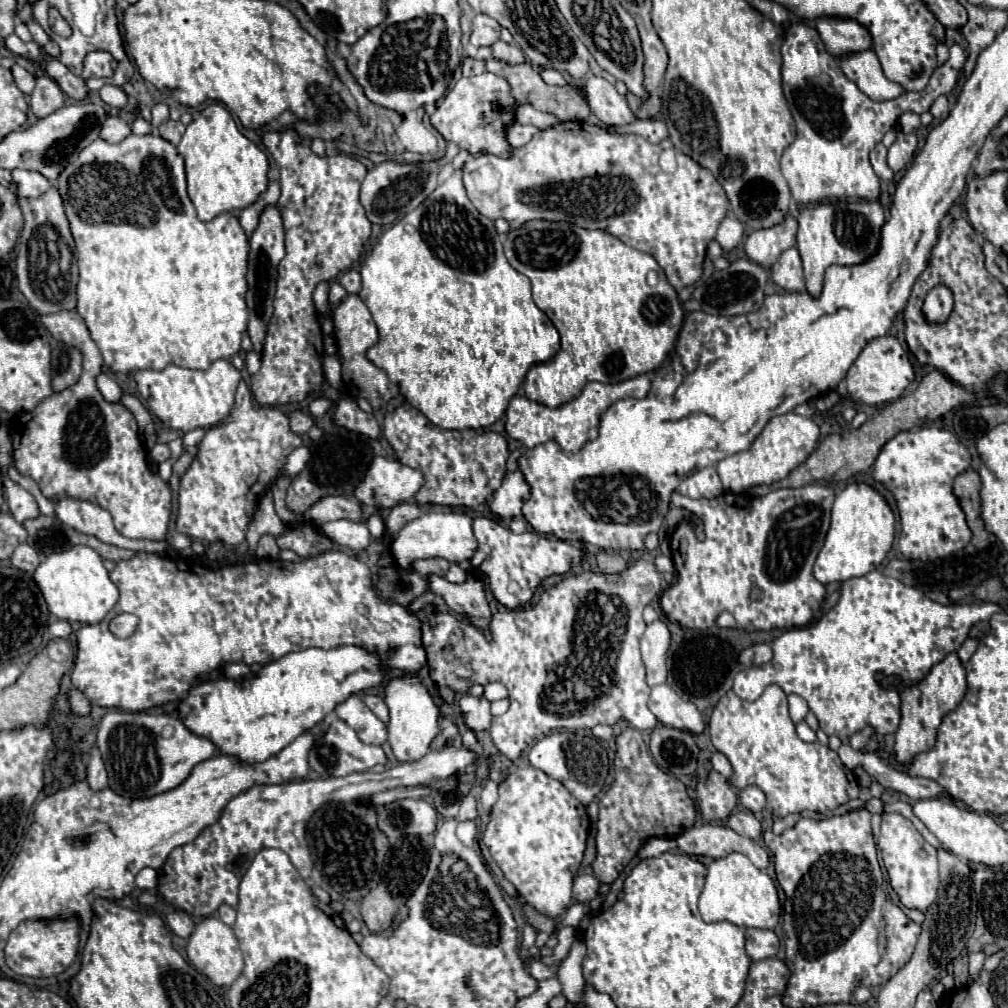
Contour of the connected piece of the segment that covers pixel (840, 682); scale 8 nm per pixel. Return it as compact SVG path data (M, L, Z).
M871 571L865 577L849 579L841 583L841 597L837 605L825 613L815 625L789 629L777 639L773 639L773 659L761 667L743 669L733 683L733 691L745 701L755 701L769 685L779 685L787 695L795 693L803 697L809 709L819 719L819 727L831 737L851 737L855 731L865 725L873 725L877 733L889 735L897 731L901 713L899 689L887 691L875 681L875 673L883 671L885 675L901 675L901 687L913 685L923 679L929 669L939 663L947 653L957 651L965 641L973 623L989 619L993 613L1001 611L997 603L981 605L941 605L919 593L917 589L905 587L901 581L885 577L881 571Z

